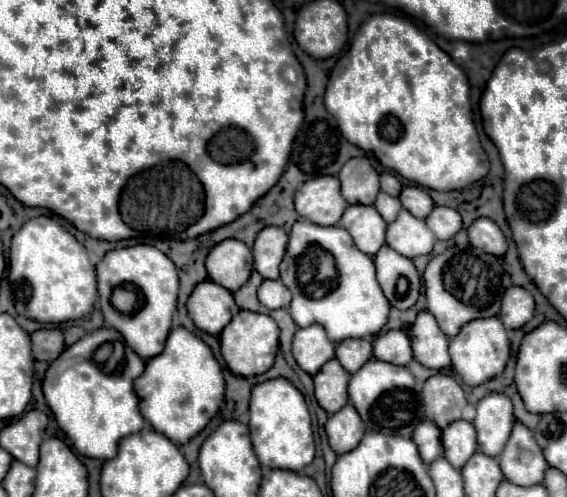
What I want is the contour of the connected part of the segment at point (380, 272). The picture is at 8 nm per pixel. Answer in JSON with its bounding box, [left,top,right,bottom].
[375,245,421,309]

